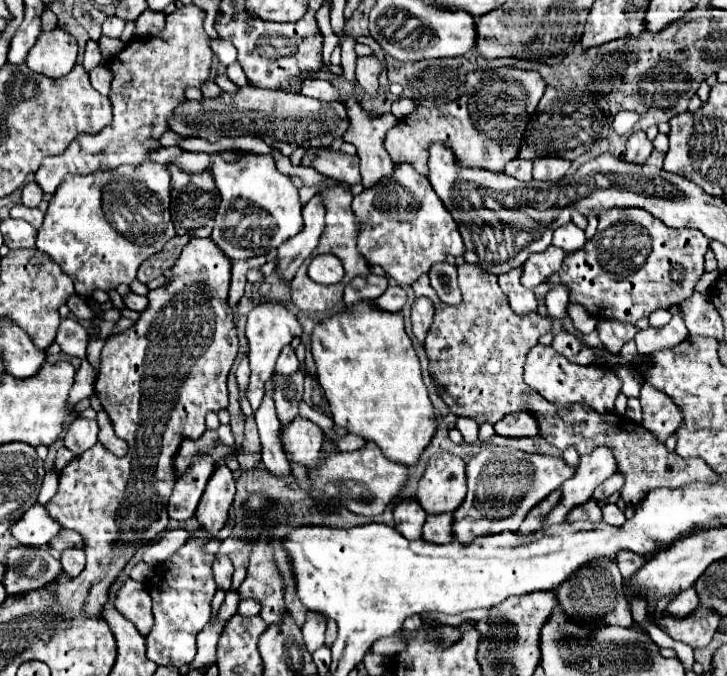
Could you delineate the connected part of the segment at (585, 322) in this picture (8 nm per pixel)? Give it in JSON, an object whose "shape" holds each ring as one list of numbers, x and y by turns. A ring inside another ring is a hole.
{"shape":[[569,305,569,315,571,315,571,319,573,319,573,325,575,325,583,335,589,335,591,331,595,331,597,319,591,317,581,305]]}

